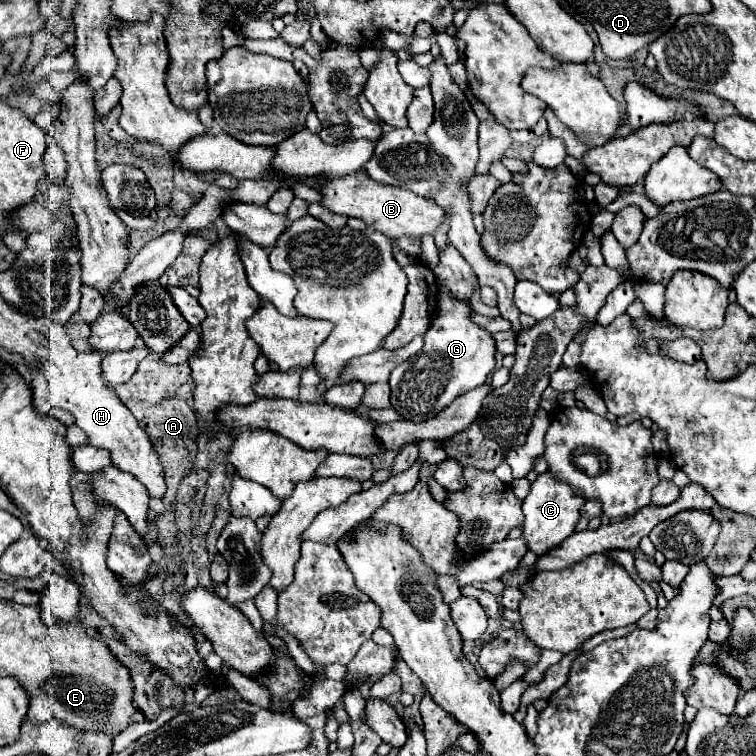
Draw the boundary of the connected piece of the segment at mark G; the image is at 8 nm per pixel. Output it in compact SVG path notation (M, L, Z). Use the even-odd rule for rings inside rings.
M439 285L437 313L425 333L425 345L411 359L393 369L391 407L409 421L425 421L433 413L439 413L455 397L483 385L495 369L495 339L489 331L471 321L473 309L467 299L455 297L445 285Z

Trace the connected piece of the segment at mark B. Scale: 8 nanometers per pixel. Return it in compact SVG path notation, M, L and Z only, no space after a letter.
M357 169L355 173L349 173L343 177L315 175L311 187L321 195L321 205L325 209L339 215L347 215L347 217L357 217L365 221L369 227L373 227L375 231L387 235L389 239L397 239L401 235L421 237L423 233L435 233L445 213L437 203L423 199L405 187L383 185L371 179L365 169Z

